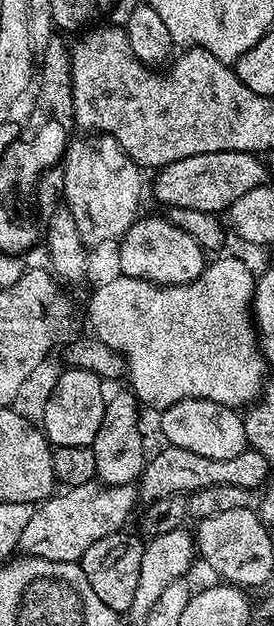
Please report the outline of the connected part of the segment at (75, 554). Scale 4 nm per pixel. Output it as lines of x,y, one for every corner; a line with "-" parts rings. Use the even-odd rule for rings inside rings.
95,480
62,492
63,495
52,496
32,509
29,524
25,524
17,543
24,555
50,562
79,562
89,544
101,540
101,536
118,534
124,529
127,502
137,498
134,489
127,486
108,488

